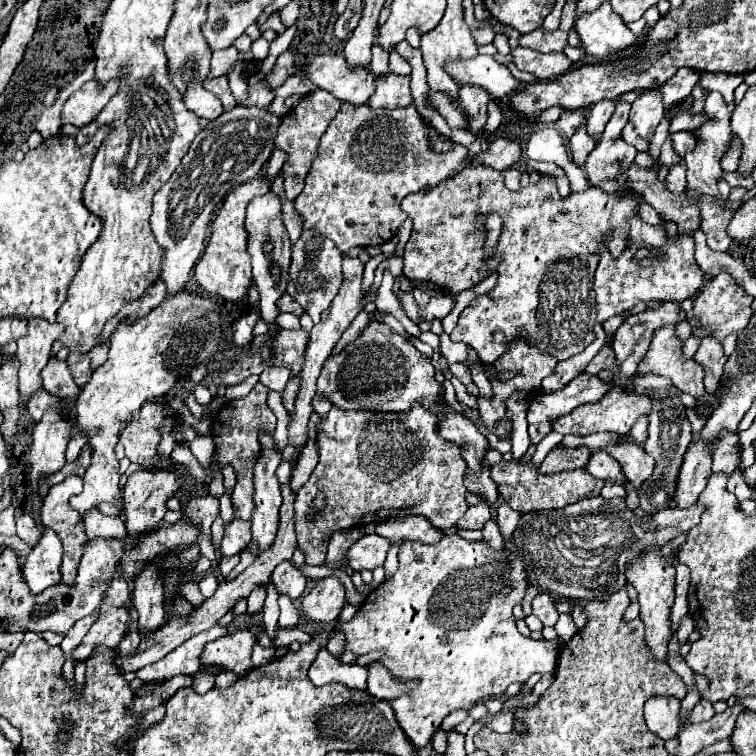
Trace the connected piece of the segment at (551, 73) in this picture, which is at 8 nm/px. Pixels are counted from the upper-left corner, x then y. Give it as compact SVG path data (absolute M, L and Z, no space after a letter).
M517 47L511 51L517 69L527 71L539 79L557 79L571 69L571 59L565 53L539 53L527 47Z

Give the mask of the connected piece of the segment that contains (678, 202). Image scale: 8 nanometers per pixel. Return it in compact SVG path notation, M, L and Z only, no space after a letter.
M629 165L625 173L617 177L619 185L625 181L631 181L631 187L643 195L643 199L665 219L671 219L681 235L693 235L699 225L701 225L701 213L697 211L695 203L685 203L685 191L683 193L673 193L665 187L665 183L657 177L655 171L641 169L637 165Z

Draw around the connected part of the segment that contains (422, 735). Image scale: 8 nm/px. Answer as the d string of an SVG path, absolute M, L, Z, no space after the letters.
M445 535L445 539L441 539L439 543L435 545L427 545L427 543L413 543L413 541L405 541L399 549L399 569L393 577L385 579L377 589L373 589L365 603L359 607L359 611L355 613L355 617L347 623L339 621L337 625L337 631L345 635L345 649L347 651L353 651L355 655L367 655L371 651L383 651L383 657L379 659L381 665L385 665L389 671L393 671L393 675L401 677L401 679L419 679L421 685L417 691L413 691L411 695L407 697L399 697L399 699L393 699L391 701L391 707L395 709L395 715L397 715L397 721L401 725L401 729L405 731L405 735L411 739L411 743L421 749L429 743L431 735L439 729L439 725L443 723L443 719L455 711L455 709L471 709L475 703L479 703L483 697L491 697L491 695L501 695L507 685L511 683L525 683L533 673L539 673L539 675L549 675L555 671L557 667L557 659L559 659L559 641L547 641L547 639L541 639L541 641L535 641L530 637L525 637L517 631L517 625L515 625L515 617L513 617L513 607L517 603L521 603L523 595L525 595L525 587L527 587L527 575L525 575L525 569L523 569L523 561L511 553L511 551L501 551L501 553L495 553L485 541L477 541L477 543L471 543L471 541L465 541L463 537L459 535Z

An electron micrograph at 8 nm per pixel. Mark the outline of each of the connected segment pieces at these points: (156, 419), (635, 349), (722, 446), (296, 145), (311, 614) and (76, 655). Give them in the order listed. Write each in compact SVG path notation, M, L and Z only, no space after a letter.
M145 403L133 421L121 431L119 443L125 447L125 455L133 463L145 467L161 465L157 459L157 443L161 437L163 423L163 405Z
M669 301L659 309L645 309L643 313L637 315L629 315L623 325L617 329L615 337L613 337L613 349L615 349L615 357L617 363L621 367L621 373L615 375L613 385L623 385L625 377L631 377L637 371L637 365L641 361L641 357L645 355L651 335L657 327L669 325L669 323L679 323L679 315L677 315L679 303Z
M727 431L721 433L721 443L713 451L713 471L725 471L727 475L735 471L735 467L741 461L741 457L735 451L737 443L739 443L737 433L727 433Z
M315 91L311 95L305 95L301 99L301 103L283 117L283 121L279 125L279 133L277 133L275 145L281 147L283 151L287 151L287 155L289 155L287 161L285 161L285 165L283 165L285 197L289 201L293 201L301 193L303 179L309 173L309 167L311 167L313 159L319 153L319 139L327 131L327 127L333 121L333 117L337 115L339 107L341 107L341 101L333 99L333 95L329 95L329 91Z
M337 577L321 579L307 595L301 599L301 609L307 619L317 623L331 623L339 617L345 603L345 587Z
M117 567L117 571L113 571L113 579L109 581L109 587L105 591L105 603L99 607L99 615L97 615L95 623L91 625L89 633L83 637L81 645L66 659L87 659L95 645L107 645L107 647L115 649L127 633L127 625L129 625L127 601L129 599L131 599L129 583L121 575L121 567Z

